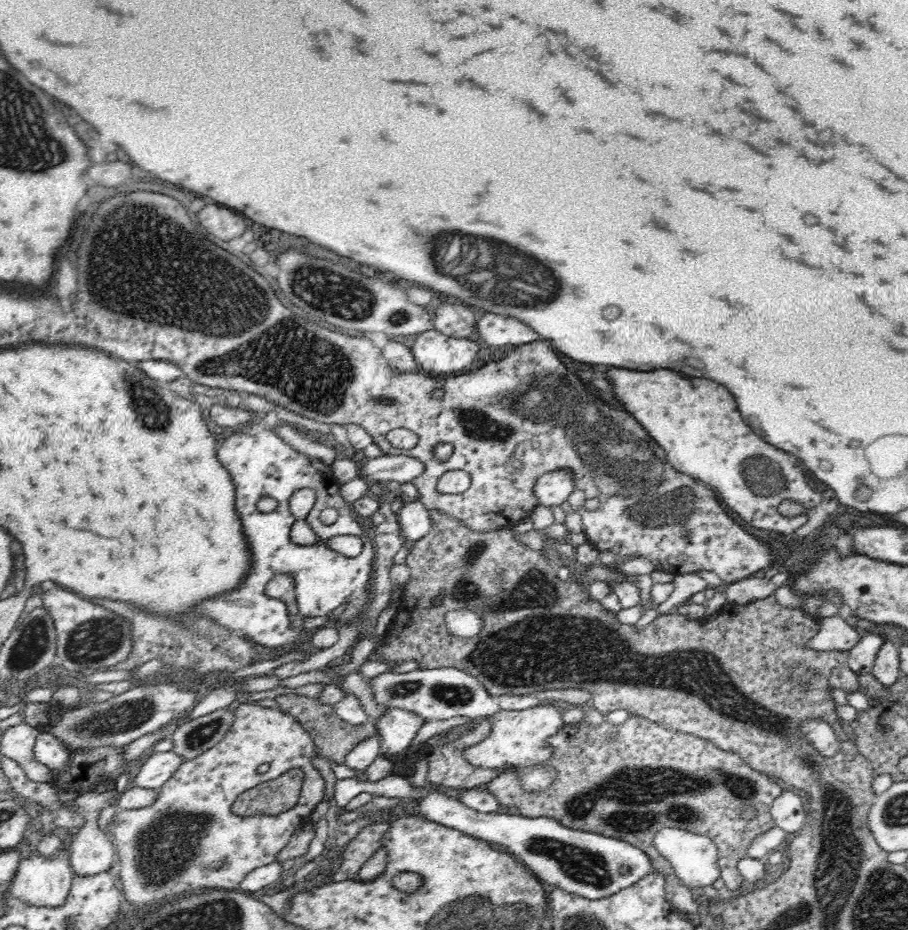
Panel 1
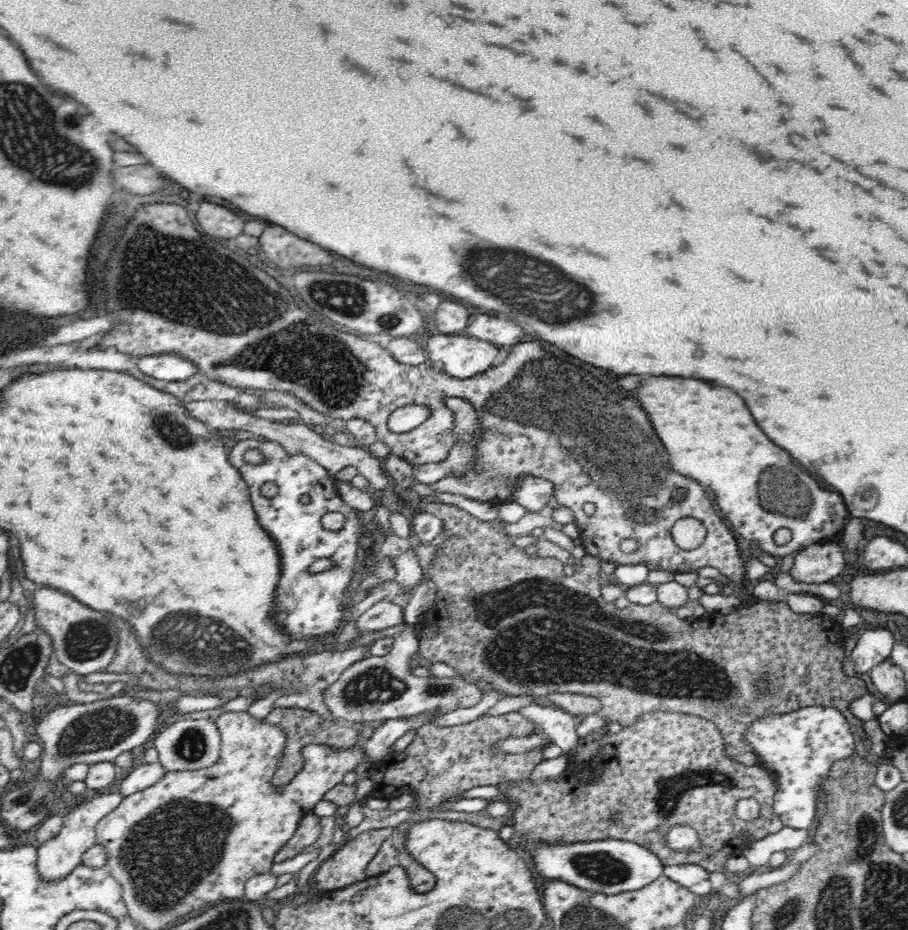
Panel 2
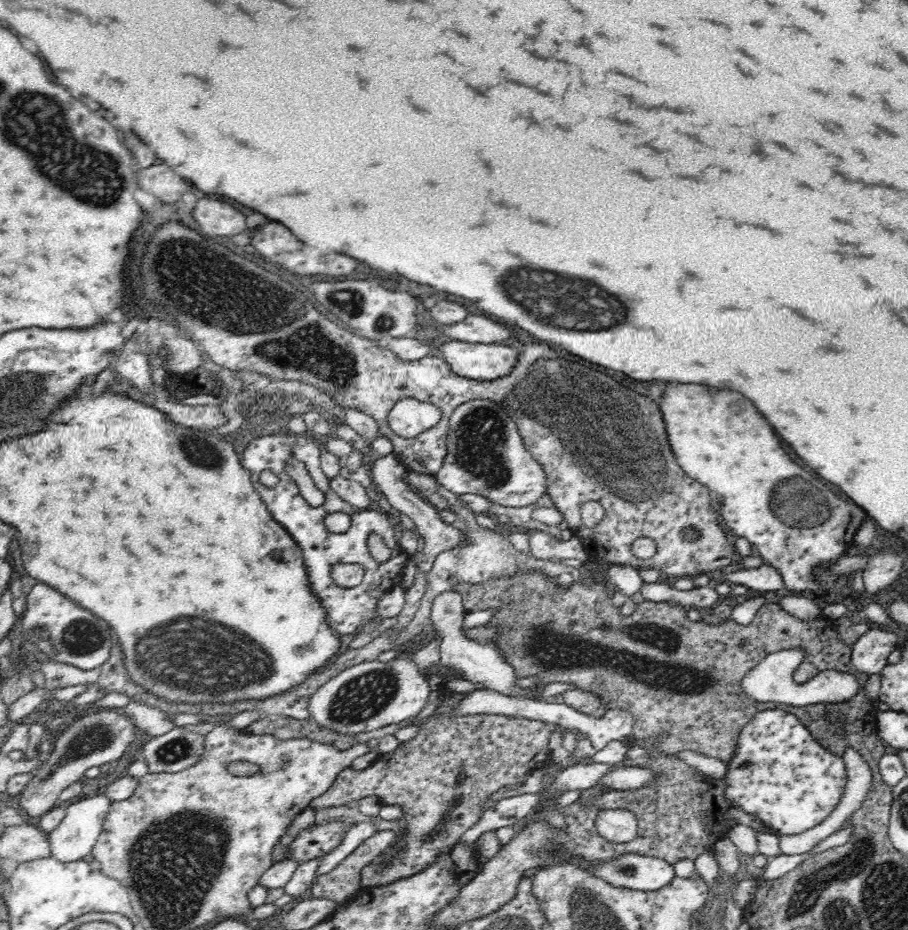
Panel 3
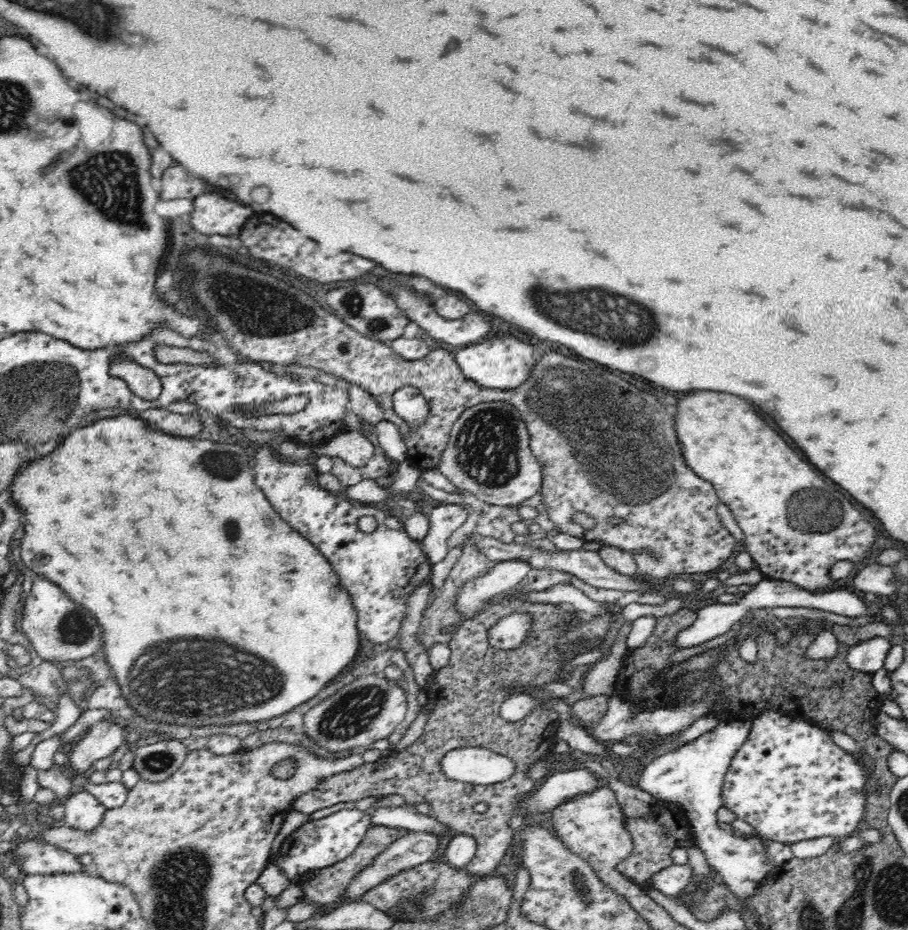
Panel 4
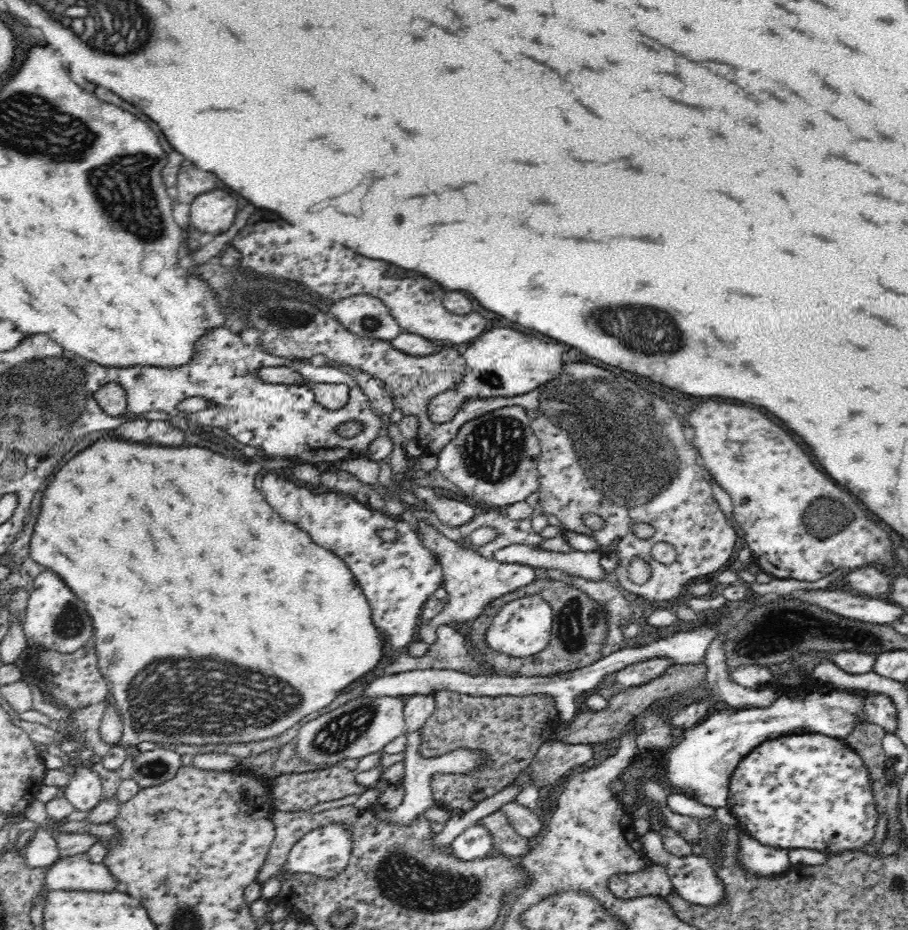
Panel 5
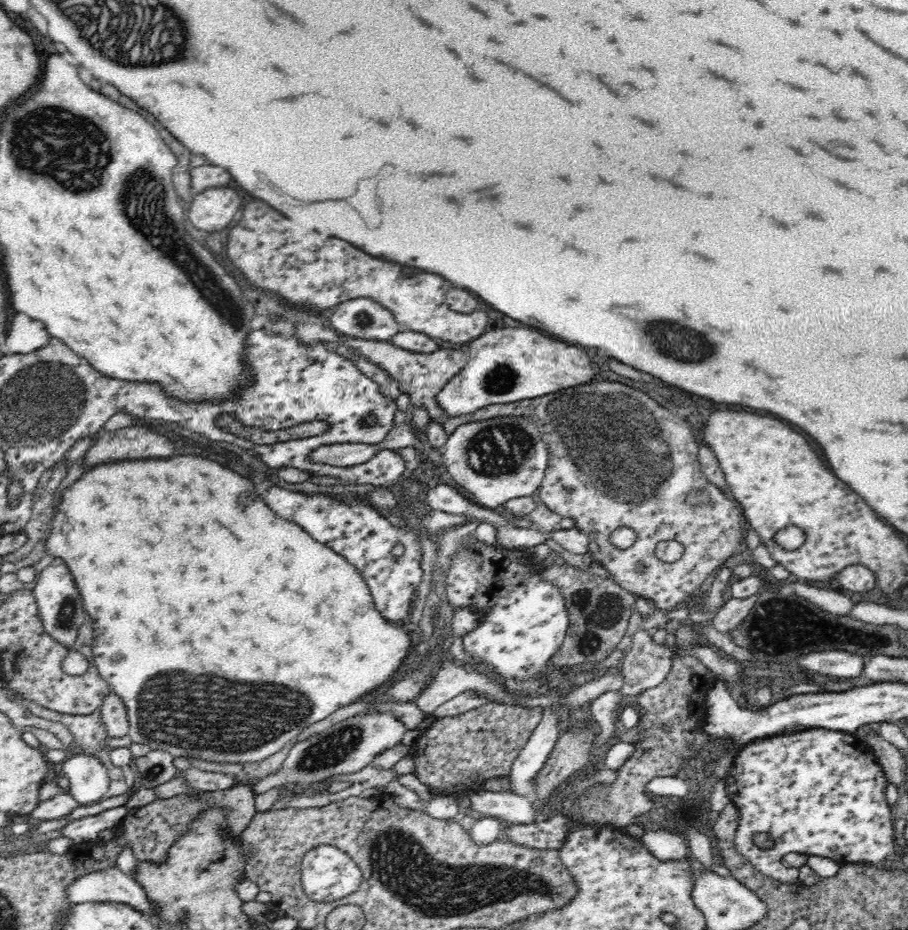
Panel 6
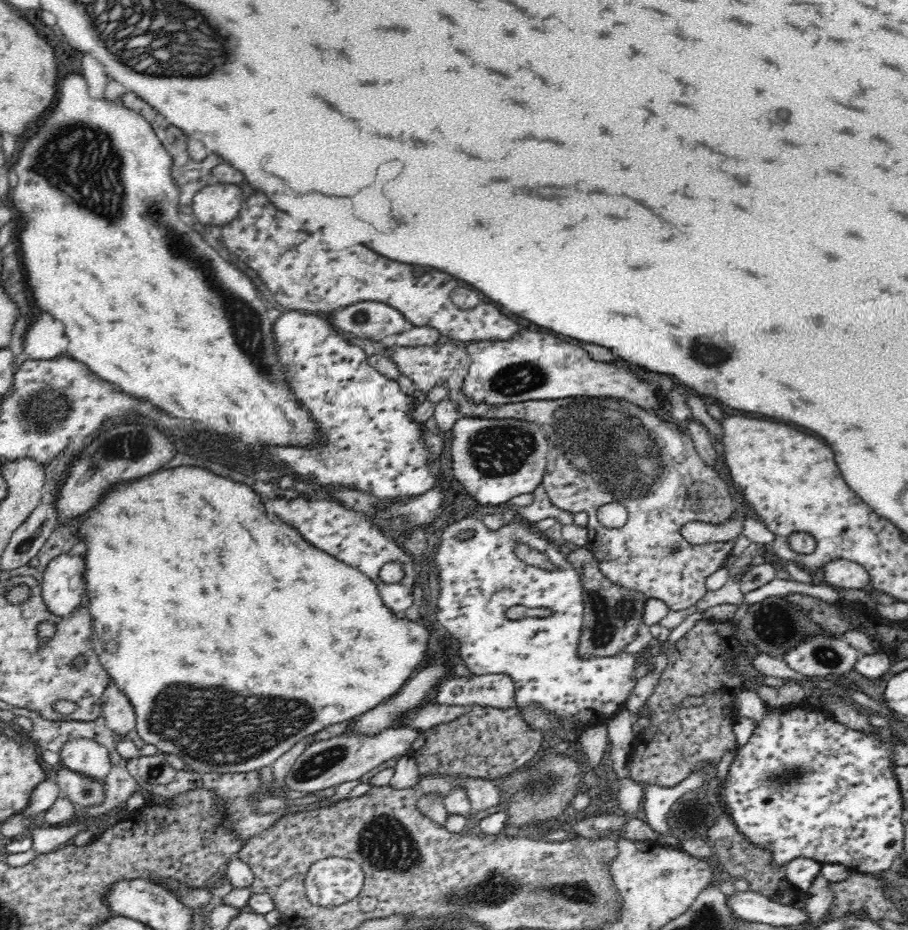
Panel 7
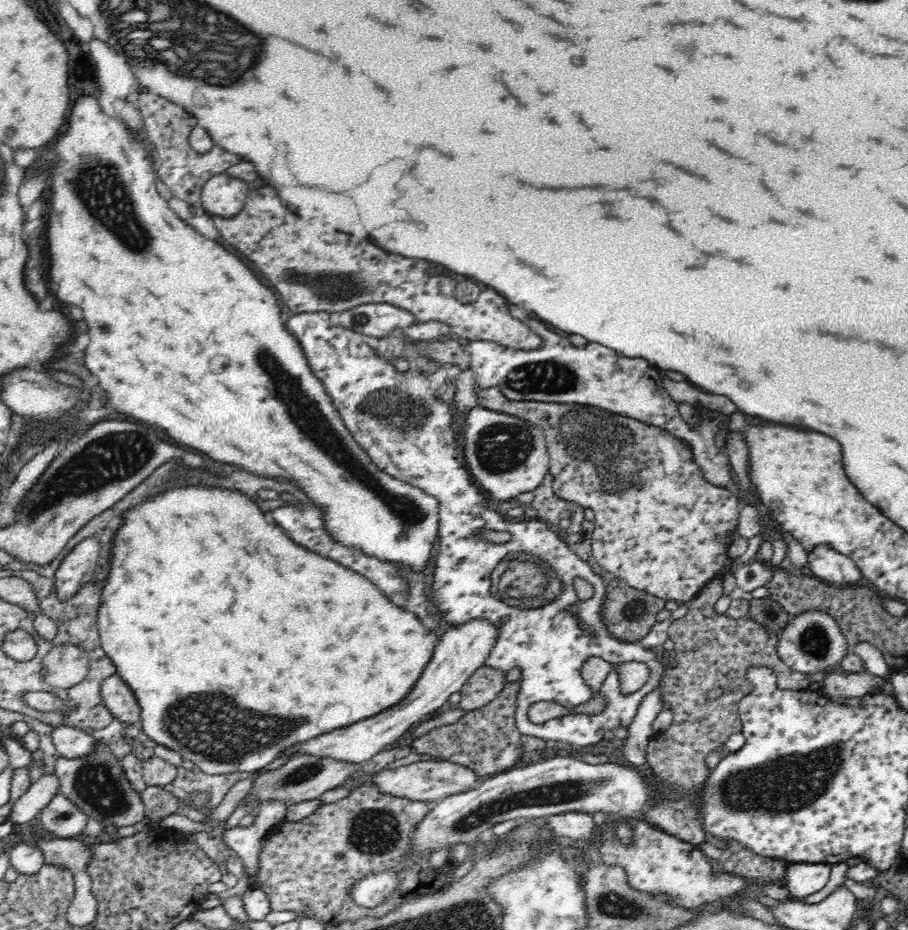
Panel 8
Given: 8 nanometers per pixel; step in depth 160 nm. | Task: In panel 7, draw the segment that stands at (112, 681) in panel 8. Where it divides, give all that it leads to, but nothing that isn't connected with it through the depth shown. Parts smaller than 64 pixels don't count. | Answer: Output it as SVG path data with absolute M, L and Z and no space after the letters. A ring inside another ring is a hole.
M114 684L102 695L101 717L119 738L135 729L136 718L130 699Z

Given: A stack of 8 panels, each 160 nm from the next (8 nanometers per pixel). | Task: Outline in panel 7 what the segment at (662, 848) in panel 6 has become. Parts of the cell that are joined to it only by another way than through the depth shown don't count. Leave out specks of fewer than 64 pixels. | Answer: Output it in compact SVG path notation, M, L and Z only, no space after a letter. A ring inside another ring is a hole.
M704 772L690 773L689 777L684 779L680 784L676 784L672 788L651 785L648 783L640 784L645 786L644 794L644 812L646 821L650 828L657 834L657 844L662 847L668 847L669 850L678 850L684 848L683 842L673 835L666 823L666 814L670 810L670 806L686 792L695 790L698 786L702 786L704 782Z

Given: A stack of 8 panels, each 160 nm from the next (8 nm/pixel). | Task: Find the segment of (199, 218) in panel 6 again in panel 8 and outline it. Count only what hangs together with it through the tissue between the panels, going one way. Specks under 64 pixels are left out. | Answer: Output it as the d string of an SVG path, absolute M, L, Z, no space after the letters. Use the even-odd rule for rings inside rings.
M220 173L210 177L202 186L198 209L212 216L236 216L244 208L248 183Z

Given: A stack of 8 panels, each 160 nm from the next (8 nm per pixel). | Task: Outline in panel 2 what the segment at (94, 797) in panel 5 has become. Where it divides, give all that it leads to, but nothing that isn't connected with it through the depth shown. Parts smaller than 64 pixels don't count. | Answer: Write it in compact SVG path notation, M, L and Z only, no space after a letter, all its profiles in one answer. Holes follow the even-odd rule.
M103 792L88 803L82 803L78 807L64 810L64 824L62 830L50 840L39 845L36 850L38 877L42 881L59 881L67 874L81 865L82 854L86 848L96 842L96 824L103 816L112 812L117 806L120 806L122 799L126 797L120 792L107 793Z

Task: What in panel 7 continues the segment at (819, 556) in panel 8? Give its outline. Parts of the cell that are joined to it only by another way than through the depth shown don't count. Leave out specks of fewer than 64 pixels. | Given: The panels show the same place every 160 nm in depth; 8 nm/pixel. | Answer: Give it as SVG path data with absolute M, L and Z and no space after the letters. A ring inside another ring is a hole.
M838 559L830 561L823 566L826 583L832 588L864 589L868 586L870 576L861 565L850 560Z

